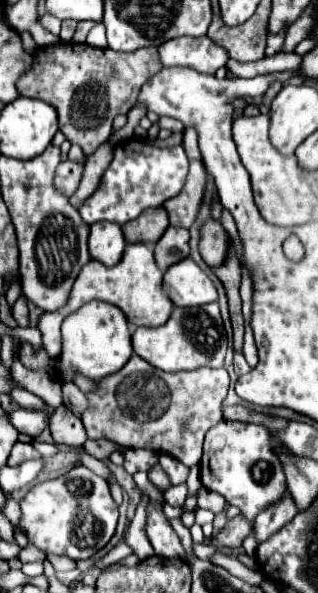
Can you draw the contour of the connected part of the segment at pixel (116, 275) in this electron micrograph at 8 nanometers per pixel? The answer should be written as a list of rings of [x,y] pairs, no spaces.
[[[134,243],[126,245],[126,251],[122,255],[122,261],[114,267],[106,267],[98,261],[90,261],[86,267],[82,267],[78,279],[74,281],[70,289],[70,299],[66,301],[64,307],[58,311],[44,311],[38,317],[38,329],[42,331],[42,343],[44,349],[50,357],[58,357],[60,347],[62,347],[62,337],[60,337],[60,325],[64,317],[68,317],[72,311],[82,307],[88,301],[106,301],[110,305],[116,305],[118,309],[124,311],[126,319],[134,327],[160,327],[168,321],[172,313],[172,303],[162,291],[162,271],[158,269],[154,261],[154,253],[148,245],[144,243]]]

